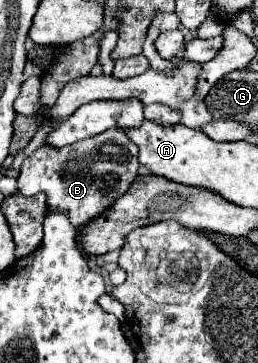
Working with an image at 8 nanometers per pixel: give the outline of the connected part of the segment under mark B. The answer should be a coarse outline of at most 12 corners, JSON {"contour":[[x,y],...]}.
{"contour":[[121,128],[39,148],[19,192],[47,194],[79,230],[139,168]]}

